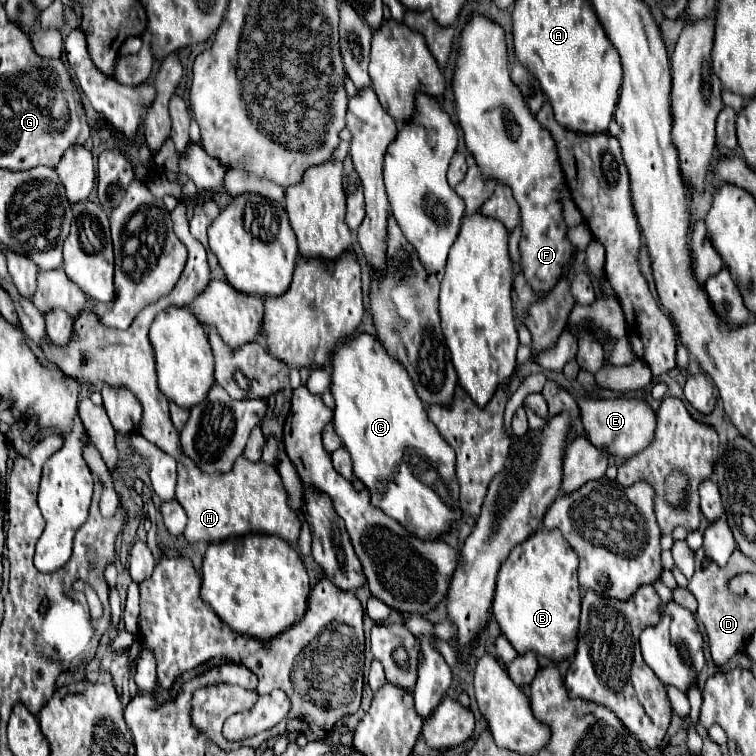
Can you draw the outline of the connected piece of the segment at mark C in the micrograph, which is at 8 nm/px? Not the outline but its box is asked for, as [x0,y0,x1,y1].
[331,334,463,540]

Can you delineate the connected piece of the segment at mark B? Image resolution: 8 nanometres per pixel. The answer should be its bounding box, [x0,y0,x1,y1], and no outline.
[493,530,581,662]

